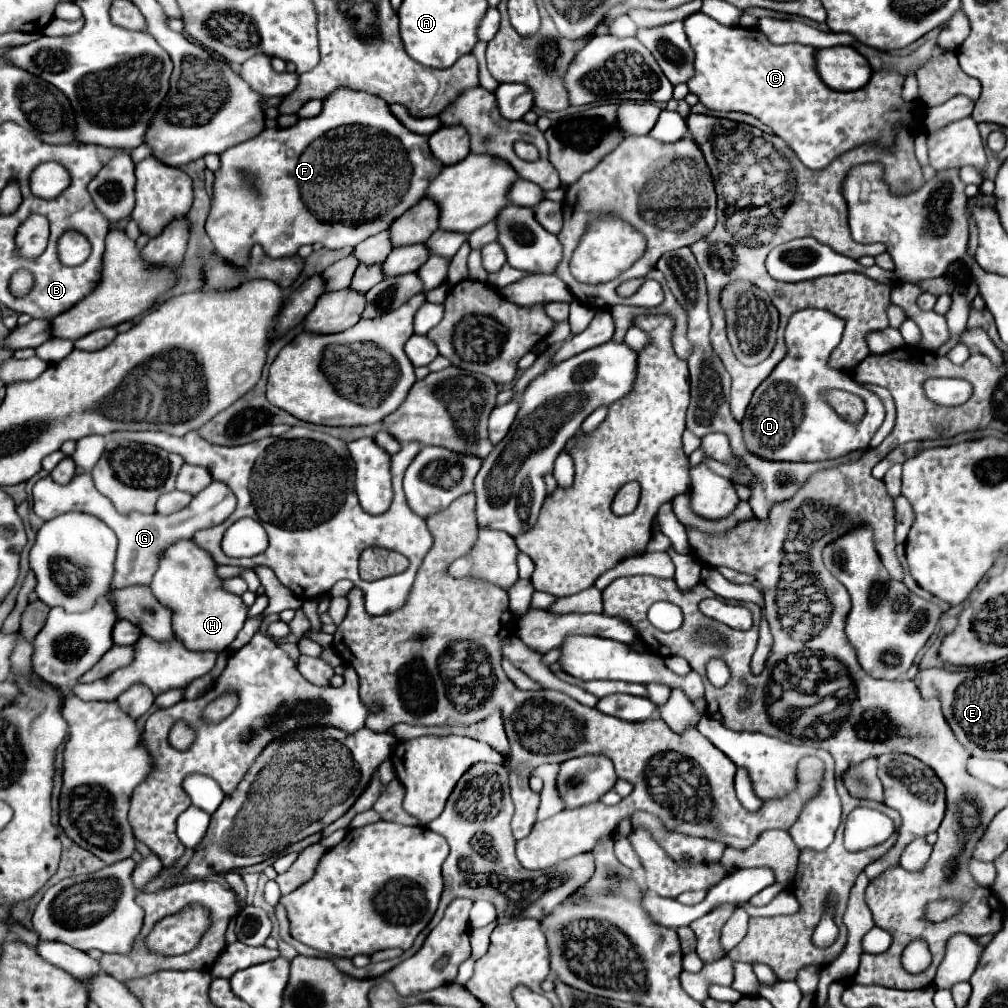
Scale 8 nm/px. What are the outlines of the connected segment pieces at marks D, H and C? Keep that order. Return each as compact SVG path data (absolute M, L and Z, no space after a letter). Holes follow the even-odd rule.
M802 309L790 317L784 333L788 353L770 373L770 377L754 391L740 423L746 449L752 455L772 461L826 461L870 447L874 433L884 421L882 401L858 385L850 373L836 371L826 365L830 351L840 343L844 323L844 319L822 309ZM828 389L850 391L862 397L866 405L862 421L848 423L842 419L822 397L822 393ZM856 437L858 441L854 441Z
M188 539L178 541L164 551L150 587L160 603L172 609L174 635L178 635L184 647L192 651L228 649L248 617L246 603L238 595L222 589L222 579L216 575L216 563L212 563L212 557Z
M694 13L692 17L684 19L684 31L696 55L694 75L686 81L690 93L698 95L700 103L712 111L740 111L754 115L764 125L768 125L780 139L784 139L786 145L798 155L798 159L808 169L824 169L836 157L868 143L878 149L890 151L896 145L900 127L908 131L922 129L924 105L922 101L902 99L904 75L896 71L886 71L886 69L876 71L866 87L850 93L838 93L820 81L820 75L816 73L816 49L810 45L802 45L802 43L774 45L758 29L726 27L704 13Z

